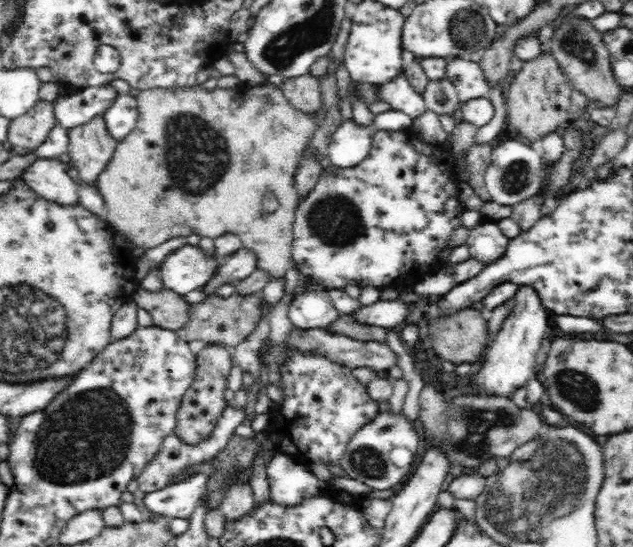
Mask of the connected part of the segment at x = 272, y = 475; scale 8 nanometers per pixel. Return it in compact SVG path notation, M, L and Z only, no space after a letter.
M276 455L270 459L266 477L269 501L282 507L296 507L302 503L302 499L310 499L316 495L329 495L344 505L360 506L361 497L318 479L314 472L308 471L308 467L285 455Z

